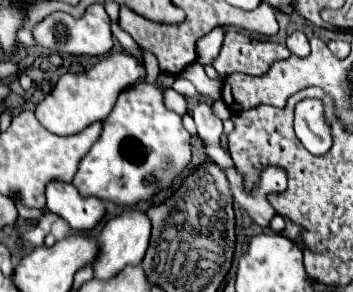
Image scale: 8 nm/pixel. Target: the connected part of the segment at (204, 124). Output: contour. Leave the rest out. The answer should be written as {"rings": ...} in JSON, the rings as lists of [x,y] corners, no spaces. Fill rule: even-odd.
{"rings":[[[199,102],[193,112],[191,112],[193,120],[201,140],[203,140],[203,146],[205,146],[205,156],[209,160],[213,160],[219,168],[223,170],[229,170],[233,168],[233,160],[231,156],[221,148],[221,134],[223,134],[223,124],[221,120],[213,114],[211,110],[211,104],[205,104],[205,102]]]}

